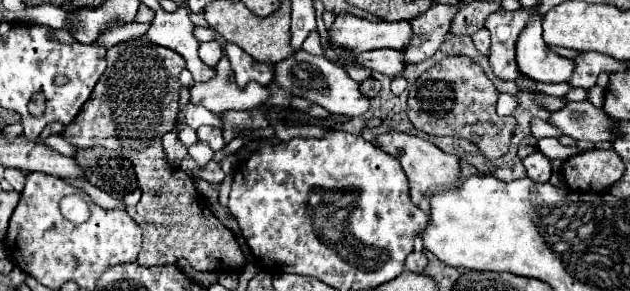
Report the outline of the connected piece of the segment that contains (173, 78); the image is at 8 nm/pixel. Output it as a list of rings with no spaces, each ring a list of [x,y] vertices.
[[[136,37],[132,41],[124,41],[108,49],[106,61],[108,61],[108,67],[104,75],[98,79],[90,99],[82,105],[76,119],[64,127],[60,137],[78,149],[90,149],[90,147],[102,145],[106,149],[118,151],[120,155],[132,161],[140,189],[142,189],[142,199],[138,205],[126,207],[126,211],[144,231],[138,263],[142,267],[154,267],[154,265],[176,263],[178,259],[184,257],[198,271],[216,271],[216,273],[238,271],[238,267],[244,263],[244,257],[242,257],[236,237],[210,211],[206,201],[196,191],[192,177],[186,175],[180,167],[170,165],[162,157],[162,135],[174,129],[176,113],[178,113],[178,89],[180,89],[178,75],[186,67],[182,55],[166,47],[156,47],[152,43],[146,43],[146,39],[142,37]]]

